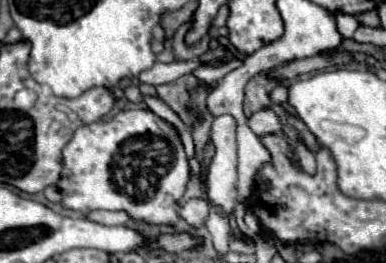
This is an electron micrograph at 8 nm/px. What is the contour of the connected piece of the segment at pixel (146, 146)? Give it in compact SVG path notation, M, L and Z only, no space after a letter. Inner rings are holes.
M125 109L109 121L95 121L75 131L73 139L63 151L63 173L57 189L61 193L61 205L83 215L95 209L129 211L129 215L137 221L147 221L153 225L173 225L179 219L177 201L185 193L189 179L189 163L177 129L149 109Z

